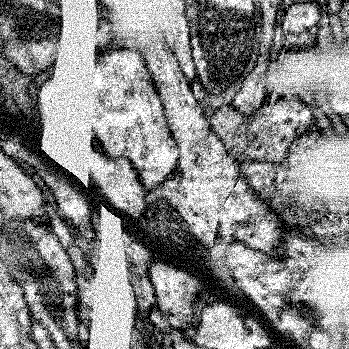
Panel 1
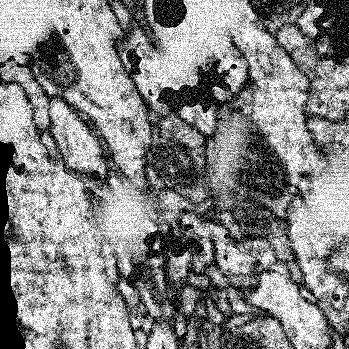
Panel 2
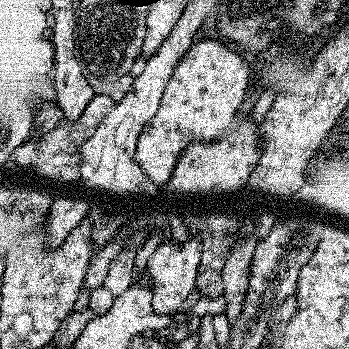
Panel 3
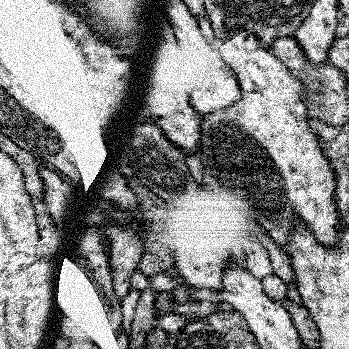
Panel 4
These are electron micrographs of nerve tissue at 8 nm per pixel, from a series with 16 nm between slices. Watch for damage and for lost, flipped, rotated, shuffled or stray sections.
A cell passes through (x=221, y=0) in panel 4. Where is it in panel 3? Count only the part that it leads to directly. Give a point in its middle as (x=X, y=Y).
(x=114, y=6)

